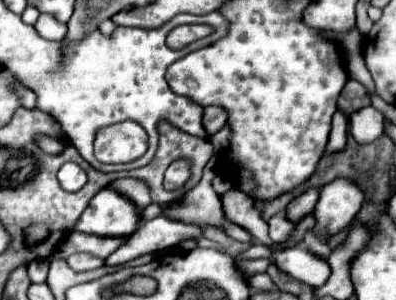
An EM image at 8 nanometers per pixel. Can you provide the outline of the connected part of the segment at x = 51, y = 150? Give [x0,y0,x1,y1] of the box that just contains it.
[39,136,63,154]

